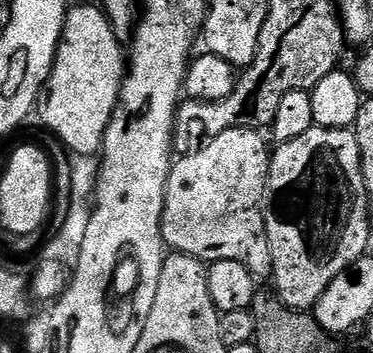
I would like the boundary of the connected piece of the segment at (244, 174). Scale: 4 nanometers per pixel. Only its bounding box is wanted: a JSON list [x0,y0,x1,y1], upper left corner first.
[161,128,271,278]

